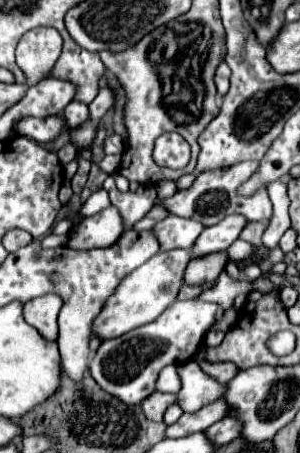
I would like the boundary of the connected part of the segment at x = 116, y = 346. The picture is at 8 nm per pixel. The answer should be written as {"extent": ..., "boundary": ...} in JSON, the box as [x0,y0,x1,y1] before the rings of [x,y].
{"extent":[90,300,218,404],"boundary":[[[186,300],[174,302],[162,312],[162,316],[146,326],[130,330],[118,338],[104,340],[90,362],[92,378],[110,394],[126,400],[126,404],[140,404],[150,392],[154,392],[154,380],[158,372],[168,364],[184,364],[192,360],[204,338],[204,332],[216,320],[218,304]]]}

